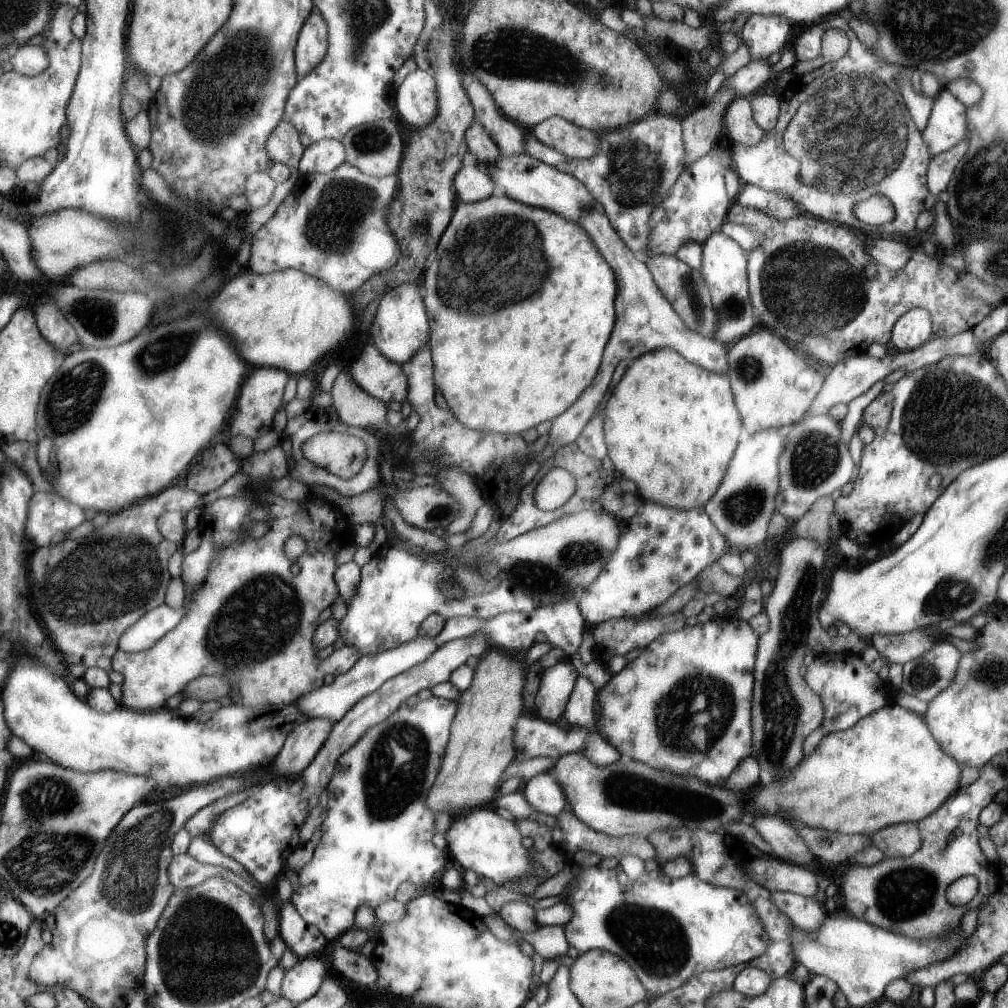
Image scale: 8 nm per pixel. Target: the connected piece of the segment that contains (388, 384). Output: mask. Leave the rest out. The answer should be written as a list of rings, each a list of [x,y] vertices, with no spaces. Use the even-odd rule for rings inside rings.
[[[370,341],[361,347],[360,357],[349,366],[355,385],[385,405],[404,403],[408,385],[401,365],[388,360]]]

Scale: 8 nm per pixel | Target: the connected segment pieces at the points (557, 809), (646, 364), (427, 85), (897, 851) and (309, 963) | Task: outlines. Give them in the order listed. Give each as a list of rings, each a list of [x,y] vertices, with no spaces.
[[[546,772],[526,779],[521,789],[526,801],[537,812],[556,817],[561,814],[566,802],[560,786],[560,783]]]
[[[664,347],[635,358],[613,388],[603,412],[607,454],[615,469],[624,478],[636,482],[644,500],[679,509],[704,506],[719,489],[739,446],[742,420],[732,391],[727,374],[709,371],[698,363],[690,362],[677,350]]]
[[[416,69],[408,74],[394,92],[396,110],[410,126],[421,129],[439,116],[437,82],[430,71]]]
[[[900,823],[874,833],[871,844],[879,848],[884,857],[909,857],[921,845],[921,834],[917,823]]]
[[[317,956],[306,957],[298,960],[297,963],[286,972],[281,985],[281,996],[290,999],[296,1006],[301,1002],[307,1001],[322,985],[323,978],[328,970],[324,968],[324,964]]]

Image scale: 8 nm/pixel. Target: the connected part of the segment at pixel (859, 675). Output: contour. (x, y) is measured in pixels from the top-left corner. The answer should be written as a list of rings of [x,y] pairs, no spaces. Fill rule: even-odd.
[[[820,651],[815,654],[814,662],[808,666],[805,679],[808,686],[821,698],[824,716],[819,727],[811,732],[803,742],[805,756],[814,754],[820,741],[827,734],[843,731],[858,721],[886,706],[886,684],[878,673],[862,662],[858,653],[830,653]]]

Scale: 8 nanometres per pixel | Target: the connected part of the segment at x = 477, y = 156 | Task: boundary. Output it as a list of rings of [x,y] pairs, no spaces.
[[[474,121],[467,130],[465,140],[470,147],[470,158],[475,159],[482,169],[486,168],[482,163],[493,163],[501,155],[497,143],[478,121]]]

